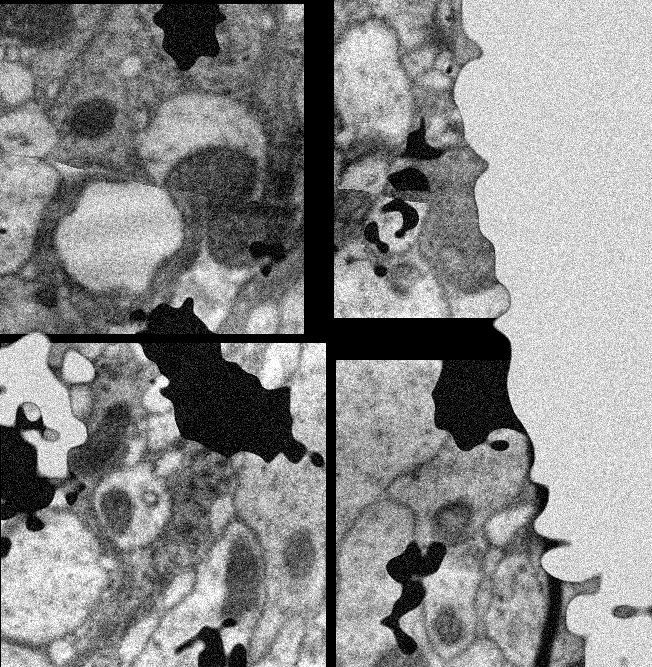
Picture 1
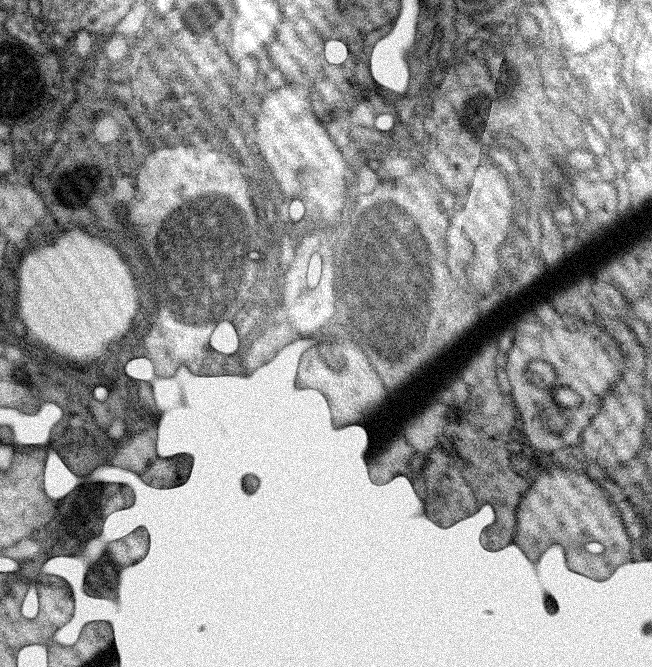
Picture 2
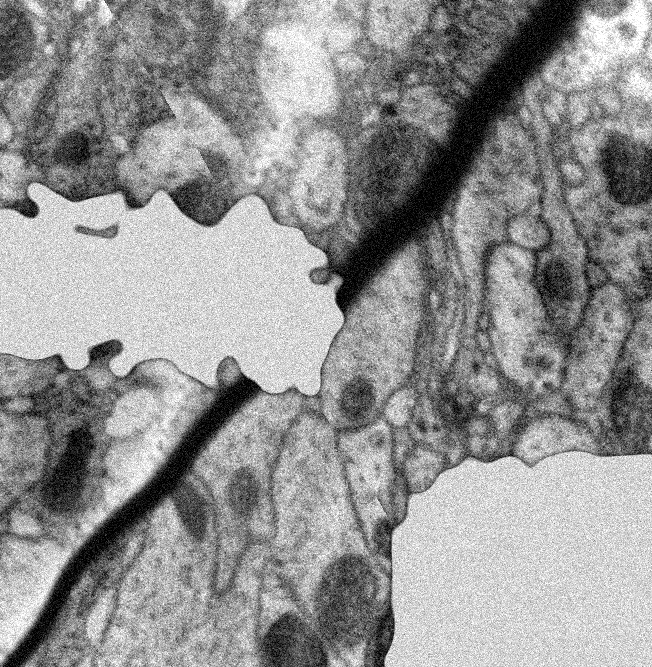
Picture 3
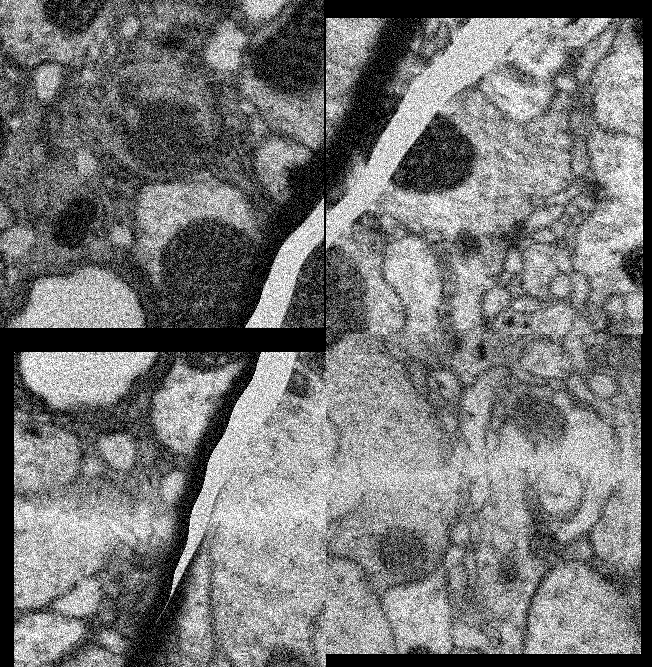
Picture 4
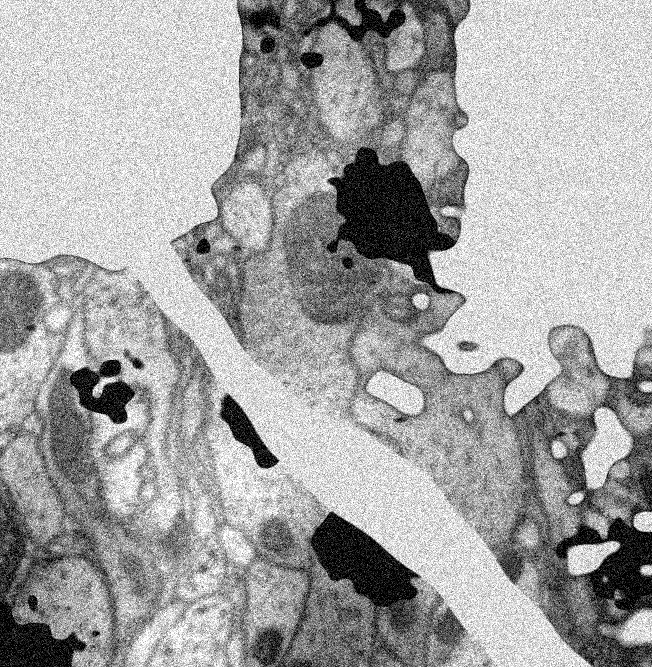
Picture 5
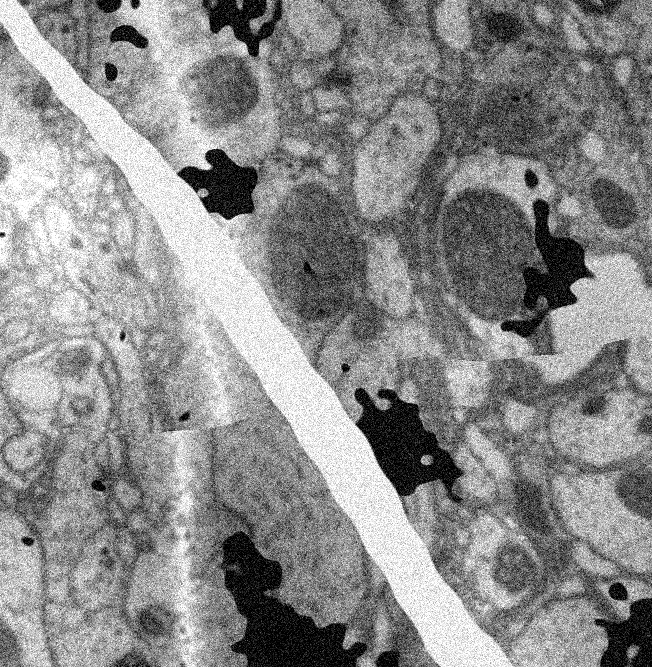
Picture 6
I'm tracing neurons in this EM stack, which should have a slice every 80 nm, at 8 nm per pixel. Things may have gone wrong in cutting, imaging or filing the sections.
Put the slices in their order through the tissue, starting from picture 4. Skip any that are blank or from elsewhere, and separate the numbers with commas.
4, 6, 2, 1, 3, 5

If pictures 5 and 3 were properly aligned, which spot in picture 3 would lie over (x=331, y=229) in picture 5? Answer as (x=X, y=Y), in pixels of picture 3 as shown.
(x=401, y=157)

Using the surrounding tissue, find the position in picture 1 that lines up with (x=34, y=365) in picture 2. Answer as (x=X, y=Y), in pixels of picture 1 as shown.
(x=66, y=288)

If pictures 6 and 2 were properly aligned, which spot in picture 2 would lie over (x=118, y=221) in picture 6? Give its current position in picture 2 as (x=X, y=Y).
(x=564, y=236)

